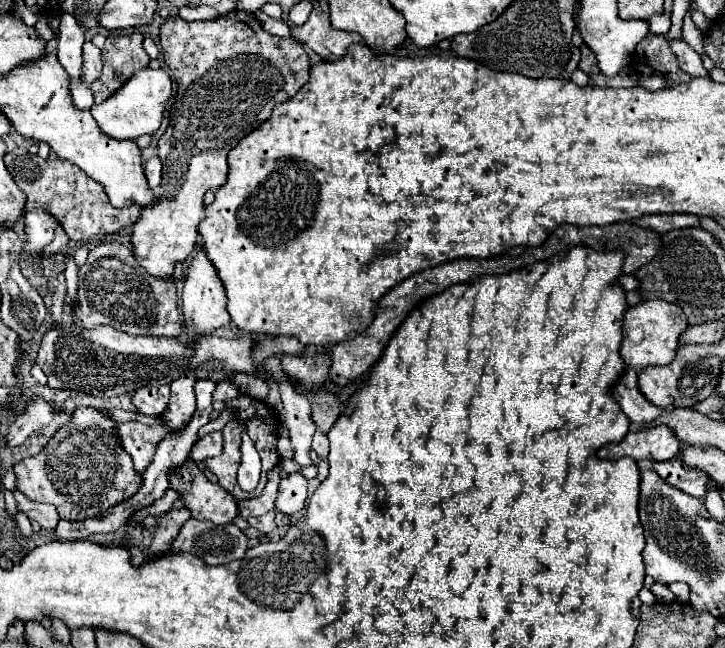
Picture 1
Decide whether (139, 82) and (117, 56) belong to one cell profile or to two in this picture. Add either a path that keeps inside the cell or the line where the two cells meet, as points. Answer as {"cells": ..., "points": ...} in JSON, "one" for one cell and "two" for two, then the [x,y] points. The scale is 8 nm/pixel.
{"cells":"two","points":[[95,104],[100,104],[108,97],[111,97],[112,93],[117,92],[120,87],[123,87],[134,73],[148,68]]}

